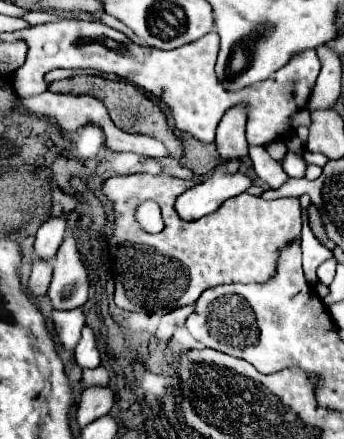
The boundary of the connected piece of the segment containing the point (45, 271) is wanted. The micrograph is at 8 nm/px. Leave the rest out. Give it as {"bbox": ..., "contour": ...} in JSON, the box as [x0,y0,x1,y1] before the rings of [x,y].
{"bbox":[29,259,53,295],"contour":[[[35,259],[31,279],[29,279],[29,289],[35,295],[45,295],[47,289],[49,289],[51,277],[53,277],[53,265],[45,259]]]}

